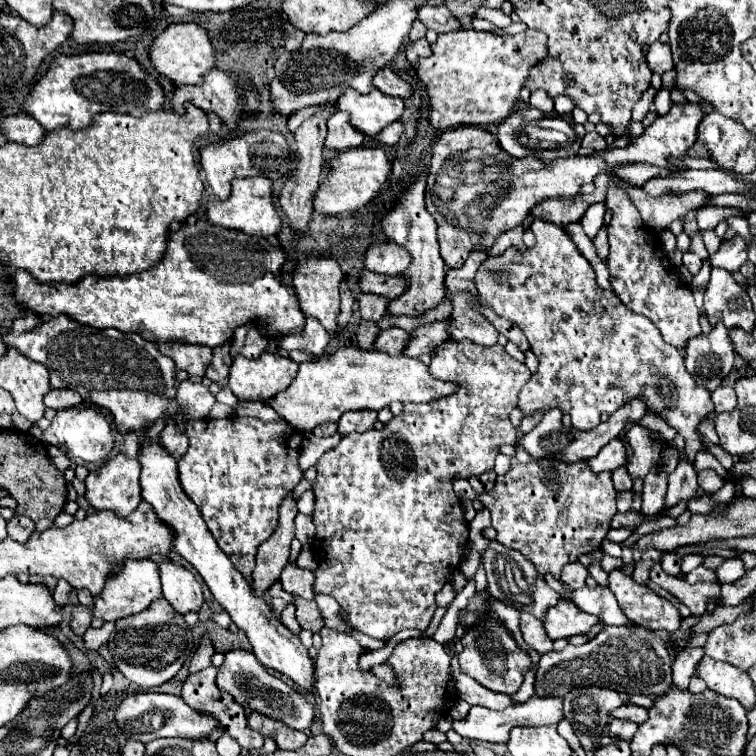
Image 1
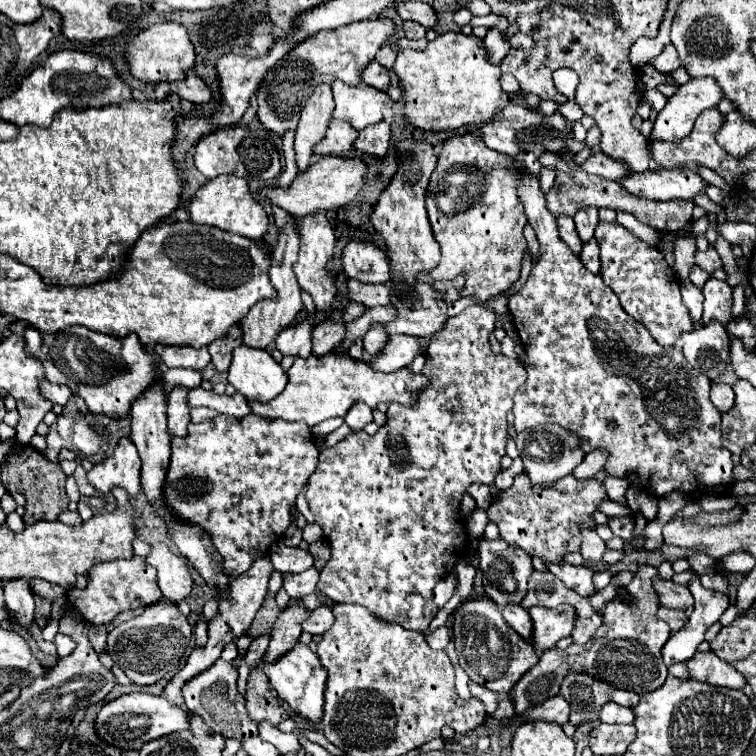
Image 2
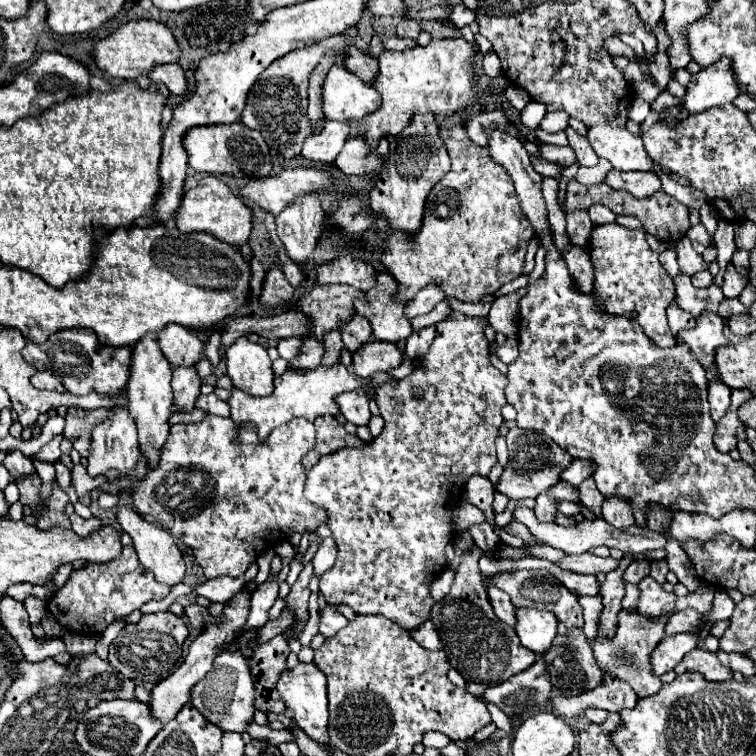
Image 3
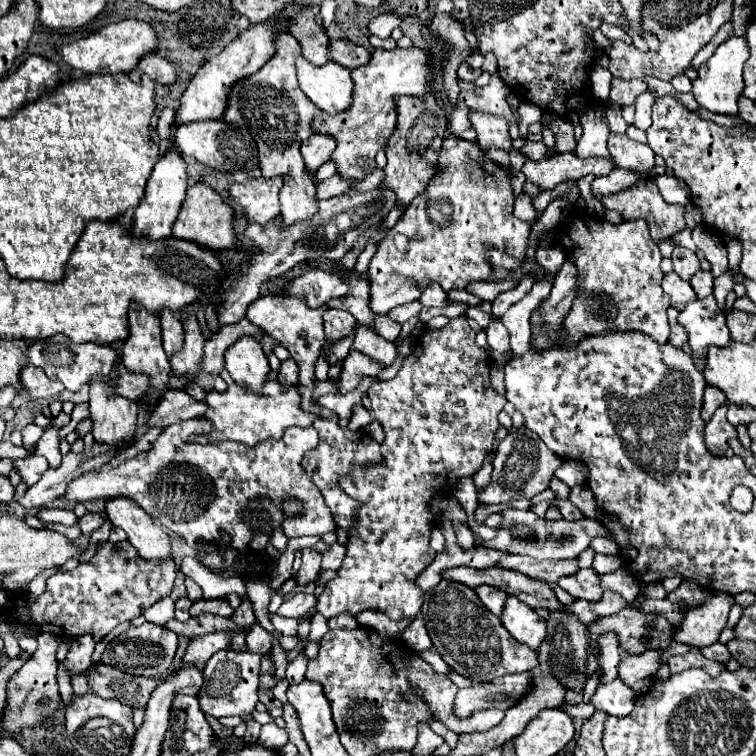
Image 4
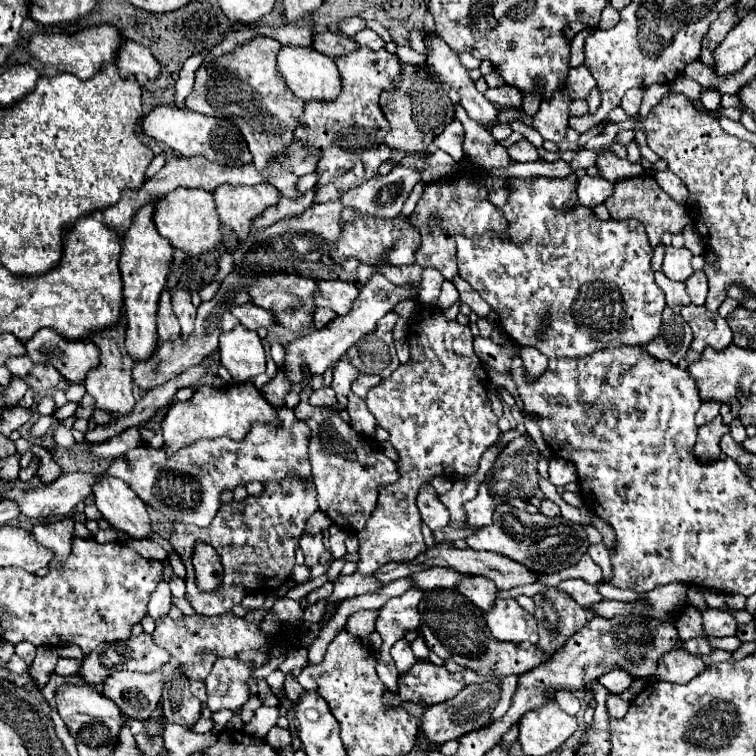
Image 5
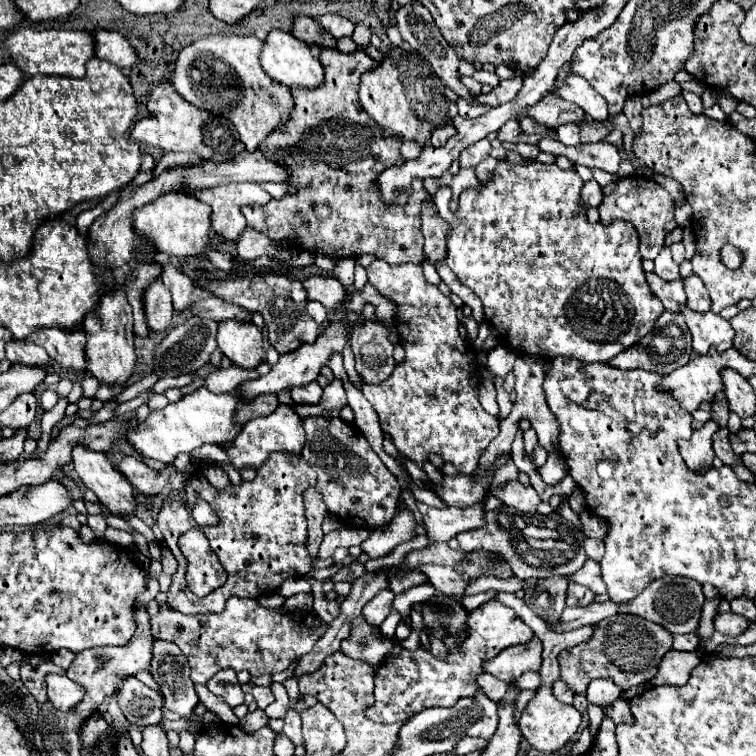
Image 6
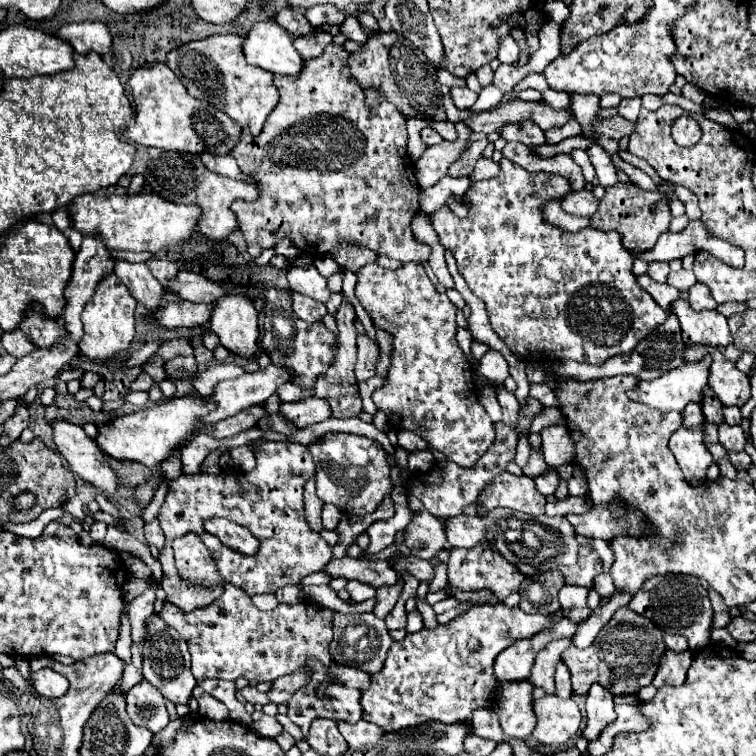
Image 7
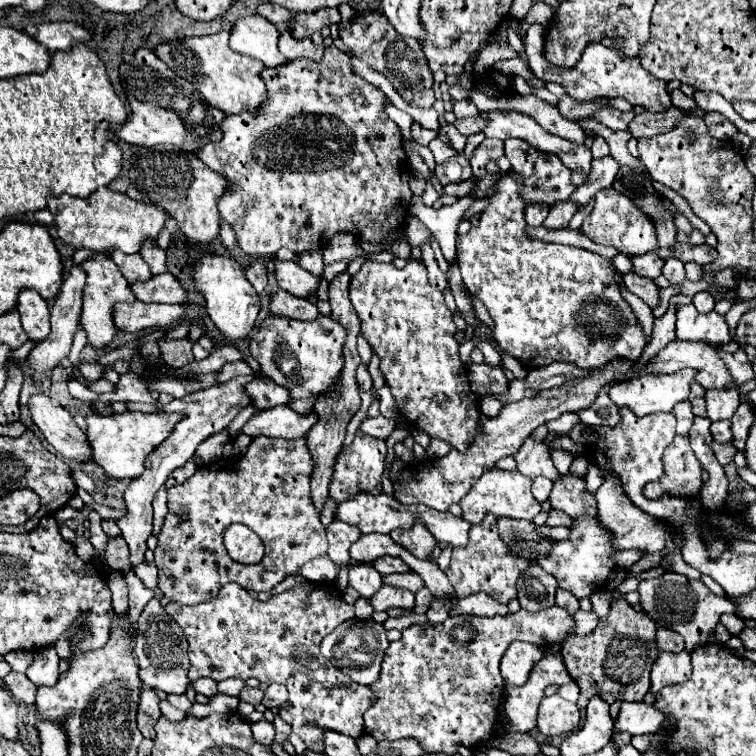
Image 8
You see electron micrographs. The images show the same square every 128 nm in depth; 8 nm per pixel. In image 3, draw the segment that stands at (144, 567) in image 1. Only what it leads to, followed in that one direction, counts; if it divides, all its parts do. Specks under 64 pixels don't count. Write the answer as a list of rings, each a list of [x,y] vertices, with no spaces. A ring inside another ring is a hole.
[[[124,548],[122,556],[104,564],[86,564],[84,568],[72,572],[70,580],[60,588],[54,598],[48,602],[48,610],[54,618],[66,628],[80,628],[84,632],[102,634],[116,616],[130,614],[138,610],[144,602],[162,600],[170,592],[168,586],[162,586],[154,580],[152,572],[148,572],[134,552],[134,548]]]

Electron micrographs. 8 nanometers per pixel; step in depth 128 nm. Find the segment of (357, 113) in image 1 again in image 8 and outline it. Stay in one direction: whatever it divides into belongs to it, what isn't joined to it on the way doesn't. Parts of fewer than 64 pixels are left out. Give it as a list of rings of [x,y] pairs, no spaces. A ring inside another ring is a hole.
[[[244,16],[236,22],[230,36],[230,46],[244,54],[260,60],[266,68],[276,68],[288,62],[288,58],[278,50],[280,32],[276,26],[262,16]]]

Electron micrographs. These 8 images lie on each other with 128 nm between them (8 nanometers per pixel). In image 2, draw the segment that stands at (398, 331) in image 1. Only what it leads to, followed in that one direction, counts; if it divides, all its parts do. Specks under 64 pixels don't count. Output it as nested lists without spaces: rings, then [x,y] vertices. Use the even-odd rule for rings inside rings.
[[[374,324],[374,326],[370,326],[370,330],[366,332],[366,336],[362,340],[364,340],[364,352],[368,356],[372,356],[372,354],[380,352],[380,348],[386,344],[388,332],[384,330],[384,324]]]

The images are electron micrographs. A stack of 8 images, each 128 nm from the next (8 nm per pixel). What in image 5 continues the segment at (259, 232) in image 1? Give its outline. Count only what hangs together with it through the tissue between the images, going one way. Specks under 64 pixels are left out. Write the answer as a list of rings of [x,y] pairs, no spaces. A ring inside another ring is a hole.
[[[178,188],[176,192],[168,192],[168,196],[158,200],[156,204],[154,222],[158,232],[164,238],[168,238],[174,248],[182,250],[188,256],[210,252],[222,242],[222,230],[220,230],[216,204],[212,200],[212,192],[204,192],[202,188],[194,188],[194,190]]]

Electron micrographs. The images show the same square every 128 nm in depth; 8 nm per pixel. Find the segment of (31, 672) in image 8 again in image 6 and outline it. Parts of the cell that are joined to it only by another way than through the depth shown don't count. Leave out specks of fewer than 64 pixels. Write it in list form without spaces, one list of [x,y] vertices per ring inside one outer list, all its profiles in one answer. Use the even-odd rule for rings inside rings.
[[[50,674],[46,676],[46,684],[48,684],[48,700],[54,704],[56,710],[64,714],[68,714],[84,698],[84,688],[80,688],[68,676]]]

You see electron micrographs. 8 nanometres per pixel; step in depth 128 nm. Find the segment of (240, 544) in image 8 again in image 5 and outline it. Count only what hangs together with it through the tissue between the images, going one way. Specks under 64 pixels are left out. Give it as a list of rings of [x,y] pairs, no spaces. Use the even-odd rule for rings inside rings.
[[[282,408],[278,416],[282,426],[254,424],[244,440],[198,440],[174,456],[168,456],[164,448],[142,444],[112,460],[104,474],[124,480],[146,506],[164,514],[170,522],[184,520],[184,524],[206,528],[220,510],[222,492],[234,492],[234,488],[246,486],[250,480],[264,484],[268,480],[284,480],[288,474],[296,474],[300,480],[312,478],[308,462],[308,426],[302,420],[296,420],[290,408]],[[194,456],[200,456],[200,462],[196,462]]]

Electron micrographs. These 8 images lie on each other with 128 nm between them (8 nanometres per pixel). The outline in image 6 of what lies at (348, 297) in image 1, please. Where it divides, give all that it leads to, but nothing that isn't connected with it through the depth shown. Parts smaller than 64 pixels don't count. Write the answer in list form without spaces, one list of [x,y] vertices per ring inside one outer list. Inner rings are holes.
[[[260,394],[252,400],[252,404],[248,402],[246,406],[240,406],[236,412],[236,418],[240,424],[258,418],[258,416],[270,416],[276,408],[278,408],[278,398],[274,394]]]

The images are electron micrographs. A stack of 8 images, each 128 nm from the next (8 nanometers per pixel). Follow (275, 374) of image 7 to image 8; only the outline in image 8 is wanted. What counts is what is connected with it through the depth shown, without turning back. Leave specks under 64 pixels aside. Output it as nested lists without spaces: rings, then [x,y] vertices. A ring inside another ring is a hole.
[[[256,374],[236,376],[236,378],[232,378],[232,380],[224,382],[224,384],[214,384],[210,388],[206,388],[206,390],[188,394],[188,396],[184,396],[180,400],[172,400],[168,406],[164,406],[166,412],[182,412],[182,414],[186,414],[186,418],[176,424],[176,428],[172,430],[168,440],[164,440],[164,444],[154,448],[154,452],[148,456],[144,474],[134,478],[132,484],[126,488],[126,514],[120,520],[116,520],[118,528],[122,530],[122,538],[130,546],[130,562],[132,562],[132,566],[142,562],[144,552],[146,552],[146,540],[152,534],[152,500],[154,500],[156,492],[164,486],[164,482],[168,480],[168,476],[176,468],[184,466],[186,460],[194,456],[194,452],[196,452],[200,442],[204,442],[210,434],[216,434],[216,432],[224,430],[236,418],[236,414],[242,408],[252,404],[252,398],[246,394],[244,386],[254,378],[256,378]]]

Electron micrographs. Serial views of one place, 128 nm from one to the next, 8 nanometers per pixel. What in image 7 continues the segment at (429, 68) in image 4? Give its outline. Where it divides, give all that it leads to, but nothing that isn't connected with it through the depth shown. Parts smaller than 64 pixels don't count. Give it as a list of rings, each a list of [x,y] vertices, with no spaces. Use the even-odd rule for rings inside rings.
[[[330,44],[322,56],[318,58],[312,58],[304,64],[304,70],[300,72],[300,76],[280,76],[276,74],[274,80],[276,80],[276,88],[280,92],[280,100],[278,100],[278,106],[272,110],[272,114],[268,116],[262,132],[258,138],[252,138],[252,134],[248,130],[242,130],[242,136],[240,136],[240,144],[230,152],[230,156],[236,158],[238,166],[242,172],[254,176],[260,186],[258,186],[258,200],[256,202],[244,202],[244,200],[236,200],[230,208],[236,212],[238,216],[238,222],[240,222],[240,232],[244,234],[246,242],[248,242],[248,254],[252,258],[256,258],[260,252],[276,246],[282,238],[290,238],[294,242],[296,248],[300,248],[304,254],[310,254],[310,256],[320,256],[320,254],[330,254],[334,248],[338,248],[340,244],[356,244],[356,246],[364,246],[364,248],[370,248],[374,250],[378,256],[388,256],[388,258],[394,258],[402,264],[406,262],[416,262],[416,264],[426,264],[428,258],[430,258],[430,248],[428,244],[422,244],[414,238],[412,234],[412,218],[420,212],[420,186],[416,184],[416,178],[414,178],[414,168],[412,168],[412,162],[410,162],[410,156],[406,152],[406,120],[404,116],[400,116],[400,126],[396,124],[396,112],[390,110],[390,108],[368,108],[364,104],[364,98],[356,98],[354,92],[356,92],[356,80],[354,76],[348,72],[348,56],[350,52],[344,48],[344,46],[338,46],[338,44]]]

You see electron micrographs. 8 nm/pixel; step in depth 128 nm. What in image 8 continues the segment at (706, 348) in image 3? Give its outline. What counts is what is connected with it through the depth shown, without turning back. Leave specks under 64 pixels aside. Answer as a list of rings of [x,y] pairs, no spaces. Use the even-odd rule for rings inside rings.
[[[694,304],[676,308],[676,338],[678,340],[702,340],[708,344],[728,344],[732,340],[730,328],[724,316],[716,312],[700,314]]]

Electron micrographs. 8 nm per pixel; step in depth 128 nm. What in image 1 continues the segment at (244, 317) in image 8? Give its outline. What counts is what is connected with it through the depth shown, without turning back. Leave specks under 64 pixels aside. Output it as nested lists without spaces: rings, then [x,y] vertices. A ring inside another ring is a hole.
[[[262,352],[256,360],[234,358],[228,376],[228,388],[238,400],[262,400],[268,402],[272,396],[288,388],[296,378],[300,364],[288,356]]]

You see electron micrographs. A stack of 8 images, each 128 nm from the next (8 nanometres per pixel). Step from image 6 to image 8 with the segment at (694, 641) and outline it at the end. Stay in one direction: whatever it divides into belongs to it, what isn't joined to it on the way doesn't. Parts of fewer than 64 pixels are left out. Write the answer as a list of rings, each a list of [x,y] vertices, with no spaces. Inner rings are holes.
[[[658,628],[656,642],[658,642],[658,648],[664,652],[682,652],[684,650],[684,638],[668,628]]]

